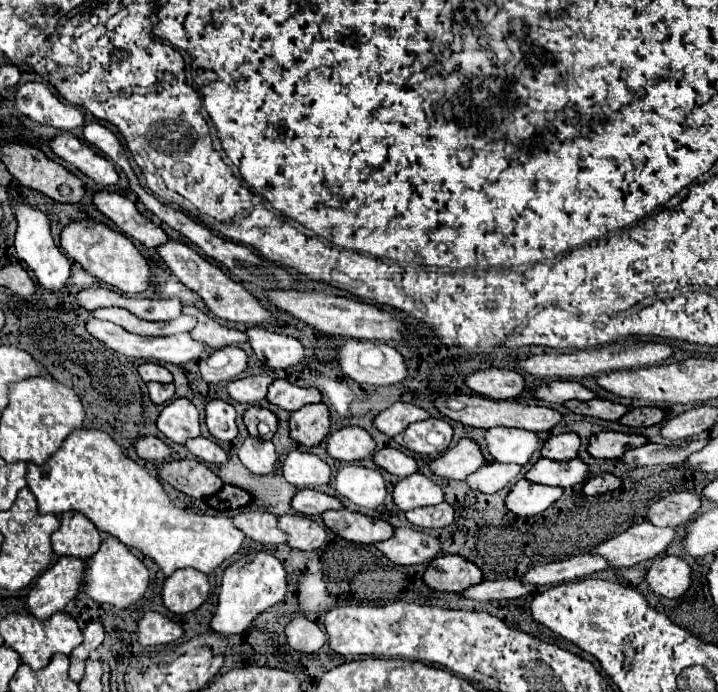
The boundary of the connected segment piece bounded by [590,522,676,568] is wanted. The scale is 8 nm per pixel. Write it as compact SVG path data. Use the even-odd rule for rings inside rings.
M642 522L594 546L590 554L600 554L602 558L606 558L610 568L628 568L638 562L656 558L668 548L674 538L674 528L658 528L650 522Z

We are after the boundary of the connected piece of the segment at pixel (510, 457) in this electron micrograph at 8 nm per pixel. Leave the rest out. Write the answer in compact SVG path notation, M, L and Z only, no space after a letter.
M488 428L484 438L490 456L500 464L512 462L524 466L532 452L540 448L536 434L520 428Z

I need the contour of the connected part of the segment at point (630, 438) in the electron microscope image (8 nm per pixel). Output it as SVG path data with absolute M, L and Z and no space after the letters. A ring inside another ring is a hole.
M598 432L588 442L588 454L598 460L612 460L622 456L630 448L644 446L646 438L624 432Z

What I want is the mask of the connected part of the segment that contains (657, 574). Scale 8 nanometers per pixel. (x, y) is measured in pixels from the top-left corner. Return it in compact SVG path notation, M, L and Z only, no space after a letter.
M664 556L654 560L644 580L656 596L680 598L690 586L690 566L680 556Z

